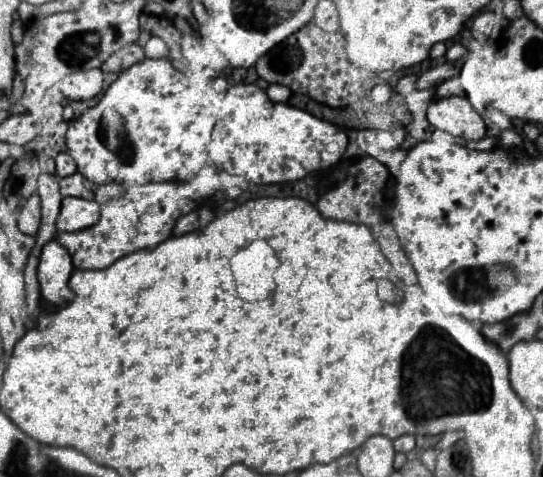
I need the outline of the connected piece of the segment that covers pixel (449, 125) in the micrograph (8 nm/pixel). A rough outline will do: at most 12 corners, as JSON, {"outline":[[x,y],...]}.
{"outline":[[434,98],[434,128],[466,140],[486,136],[482,116],[466,98]]}

